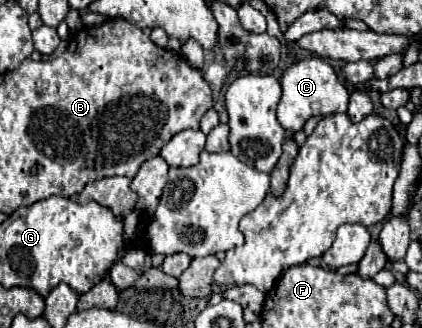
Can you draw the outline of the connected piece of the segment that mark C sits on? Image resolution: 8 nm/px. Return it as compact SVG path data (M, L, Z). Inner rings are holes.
M320 57L298 61L282 75L282 99L278 103L278 121L286 131L300 131L310 117L344 113L348 107L348 89L334 73L332 65Z

